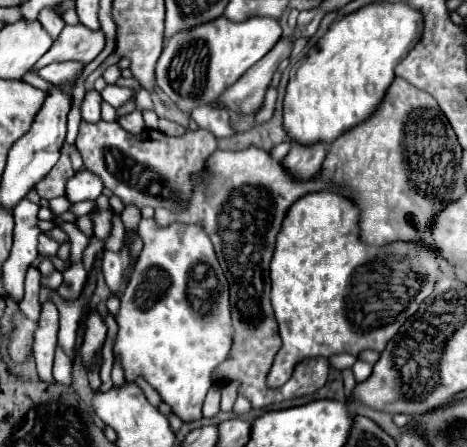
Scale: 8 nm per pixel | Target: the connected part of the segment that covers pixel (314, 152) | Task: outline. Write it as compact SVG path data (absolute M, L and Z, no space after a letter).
M292 145L282 165L300 181L314 177L326 159L326 147L328 145Z

